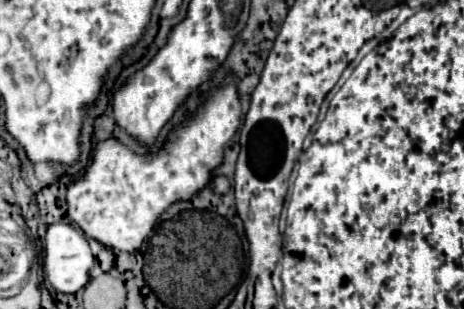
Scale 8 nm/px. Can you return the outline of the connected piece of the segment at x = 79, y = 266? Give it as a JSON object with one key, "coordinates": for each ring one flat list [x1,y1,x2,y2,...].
{"coordinates":[[55,223,47,227,44,238,43,268,47,279,57,291,75,293,75,289,83,289,89,281,89,271,93,269,93,253,87,243,87,237,81,229,75,229,67,223]]}

